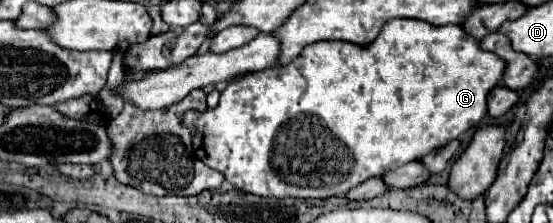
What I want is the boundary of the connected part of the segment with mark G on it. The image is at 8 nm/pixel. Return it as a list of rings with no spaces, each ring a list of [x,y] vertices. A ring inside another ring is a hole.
[[[390,20],[380,30],[378,38],[372,44],[358,46],[352,42],[314,42],[306,46],[302,54],[286,66],[272,66],[262,72],[248,72],[242,78],[230,82],[224,92],[220,94],[220,104],[214,110],[206,110],[204,114],[188,112],[184,118],[186,126],[196,128],[194,136],[194,154],[210,168],[222,172],[230,184],[240,188],[242,192],[252,192],[256,196],[274,196],[274,198],[330,198],[330,196],[344,196],[348,188],[372,178],[390,172],[392,168],[404,166],[420,156],[442,148],[446,142],[460,138],[466,130],[476,126],[482,116],[488,112],[486,96],[488,92],[500,82],[504,74],[504,62],[492,52],[484,52],[478,46],[478,40],[468,36],[460,26],[446,24],[446,26],[432,26],[420,20]]]

